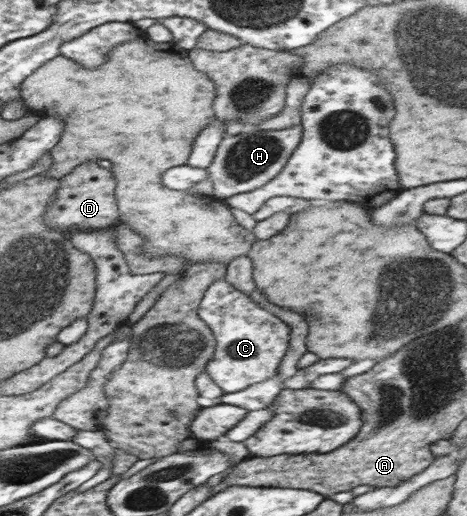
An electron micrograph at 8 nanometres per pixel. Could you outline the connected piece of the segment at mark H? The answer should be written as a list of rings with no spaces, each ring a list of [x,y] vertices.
[[[299,124],[283,130],[245,130],[239,135],[225,136],[217,148],[211,165],[207,168],[213,182],[213,196],[217,199],[229,198],[263,187],[276,179],[288,165],[292,153],[299,147],[303,133],[303,126]]]

